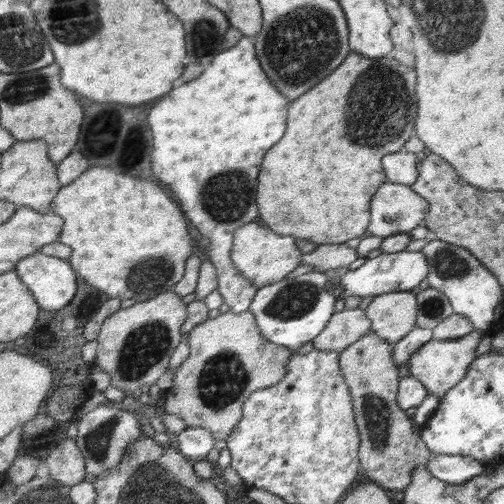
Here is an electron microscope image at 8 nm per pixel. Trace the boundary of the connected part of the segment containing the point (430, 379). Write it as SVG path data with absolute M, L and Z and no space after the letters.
M475 328L470 334L462 338L448 340L432 338L412 354L406 364L405 373L419 380L429 394L440 399L446 392L456 387L467 374L476 358L476 348L485 334L486 332Z

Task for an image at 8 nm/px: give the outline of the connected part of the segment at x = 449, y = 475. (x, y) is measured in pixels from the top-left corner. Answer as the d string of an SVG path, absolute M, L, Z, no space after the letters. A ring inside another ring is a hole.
M432 454L432 458L425 465L434 477L450 484L468 482L471 478L487 471L484 463L477 461L468 454Z

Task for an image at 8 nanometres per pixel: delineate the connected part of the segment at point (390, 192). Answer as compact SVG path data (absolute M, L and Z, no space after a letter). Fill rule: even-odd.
M386 181L374 196L374 224L369 234L386 238L410 233L429 214L429 201L410 185Z

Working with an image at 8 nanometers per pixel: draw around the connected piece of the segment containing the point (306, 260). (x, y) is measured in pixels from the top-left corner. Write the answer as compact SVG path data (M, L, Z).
M346 243L317 245L316 250L302 256L301 265L313 266L314 271L326 272L346 268L358 260L358 247L350 248Z

